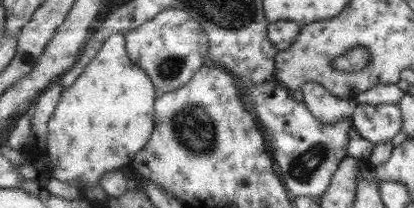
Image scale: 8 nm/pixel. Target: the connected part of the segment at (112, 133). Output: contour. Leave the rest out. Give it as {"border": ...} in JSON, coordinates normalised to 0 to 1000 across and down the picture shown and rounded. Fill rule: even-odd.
{"border":[[[297,163],[263,173],[181,394],[147,442],[118,572],[111,726],[123,837],[203,913],[234,894],[254,832],[312,793],[374,615],[379,457],[345,327],[307,274]]]}

